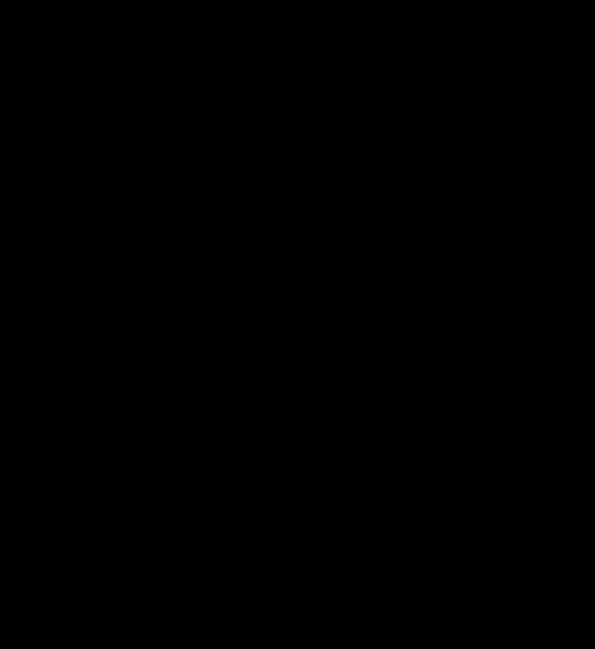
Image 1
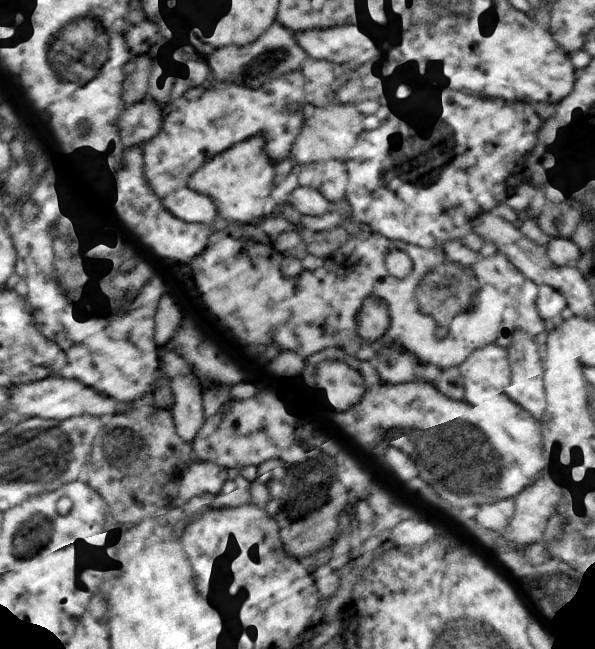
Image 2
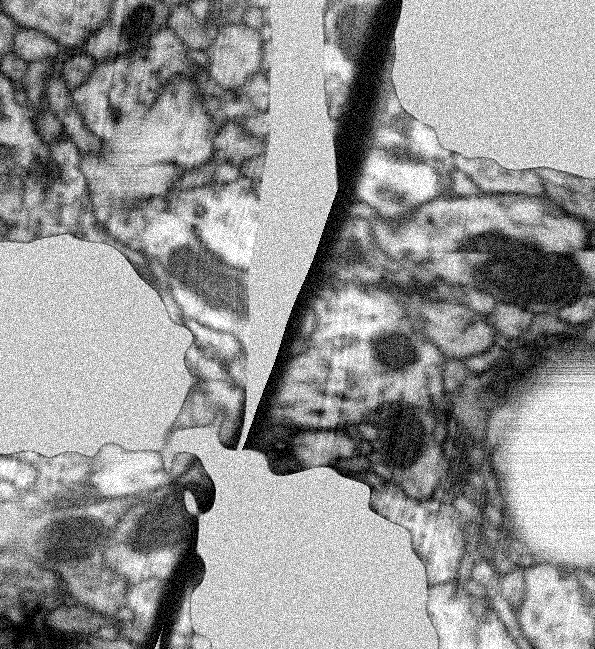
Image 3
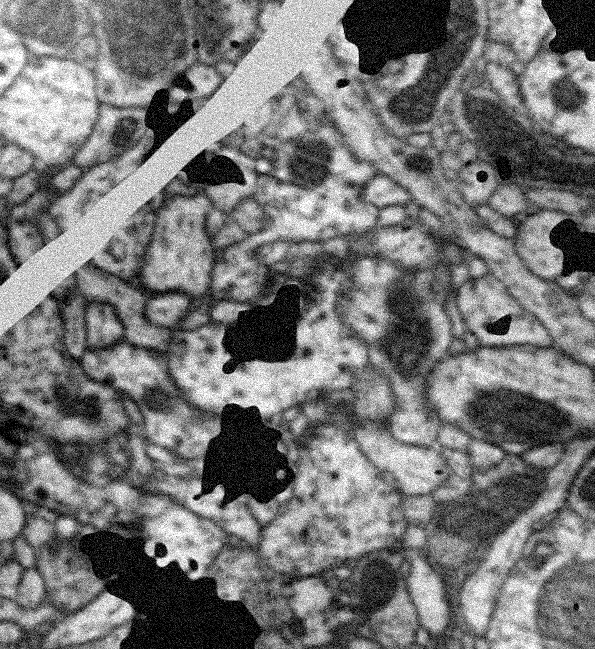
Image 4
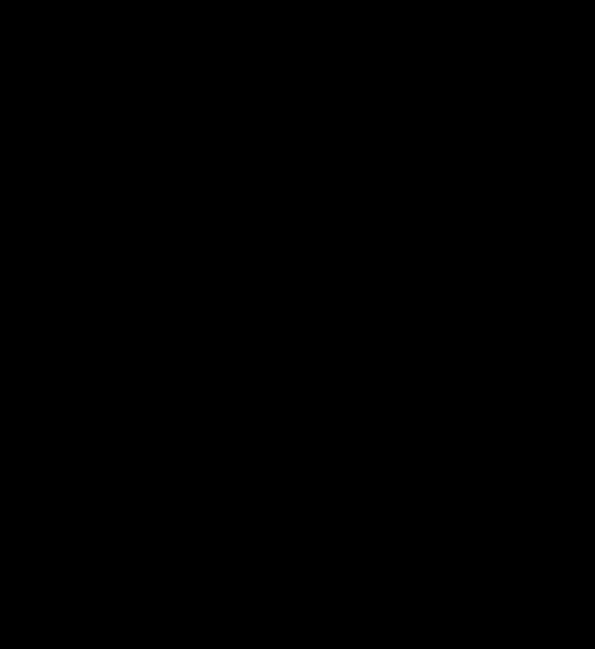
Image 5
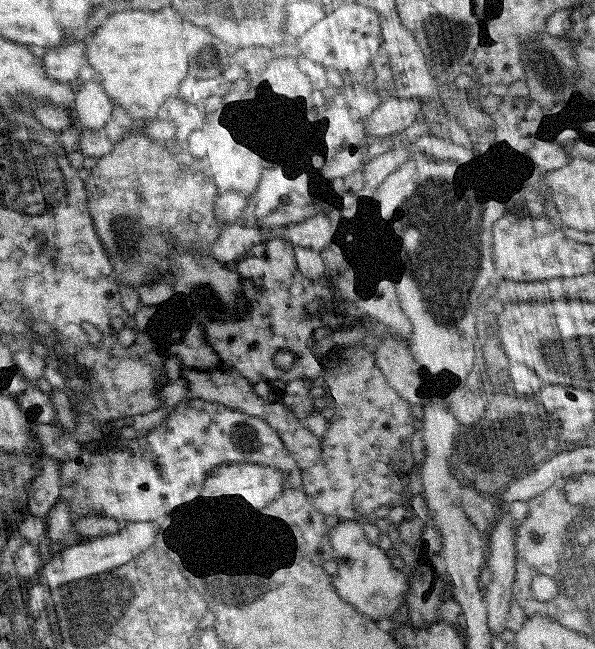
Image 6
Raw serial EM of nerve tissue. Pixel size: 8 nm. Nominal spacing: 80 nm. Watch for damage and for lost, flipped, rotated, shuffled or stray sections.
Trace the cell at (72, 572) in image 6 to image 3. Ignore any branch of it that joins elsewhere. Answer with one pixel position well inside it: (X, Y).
(144, 471)

